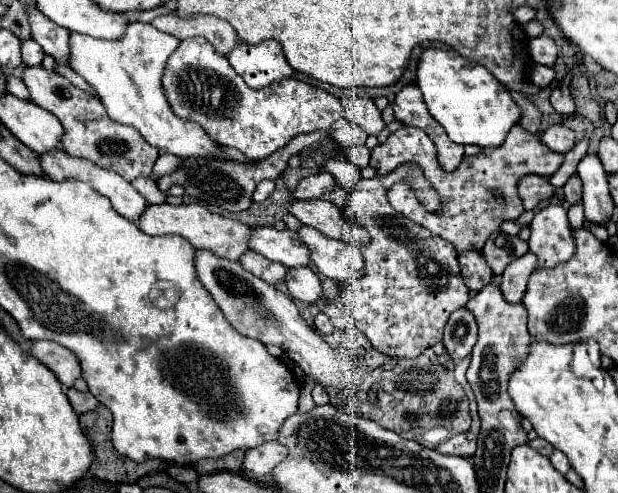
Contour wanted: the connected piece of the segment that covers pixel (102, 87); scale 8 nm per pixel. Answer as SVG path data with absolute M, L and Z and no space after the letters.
M130 22L126 26L124 36L116 40L92 38L78 32L70 32L68 64L94 88L110 118L136 128L146 138L146 142L150 142L158 150L170 152L180 158L226 158L220 152L220 146L210 142L208 134L196 122L176 116L172 106L168 104L162 78L168 58L176 52L178 44L180 40L176 40L172 34L160 32L152 24L142 22Z

